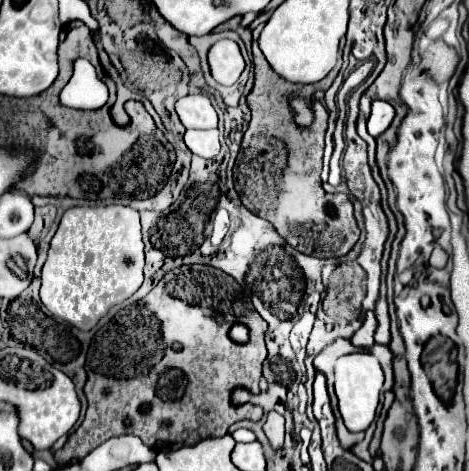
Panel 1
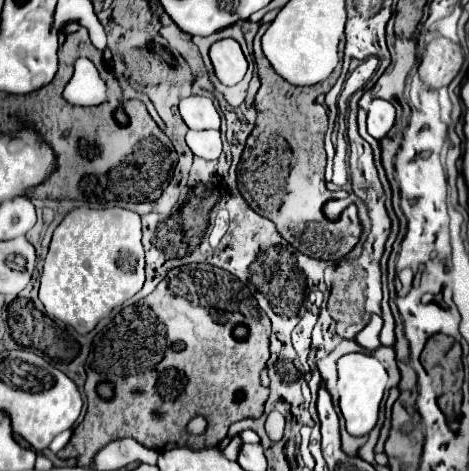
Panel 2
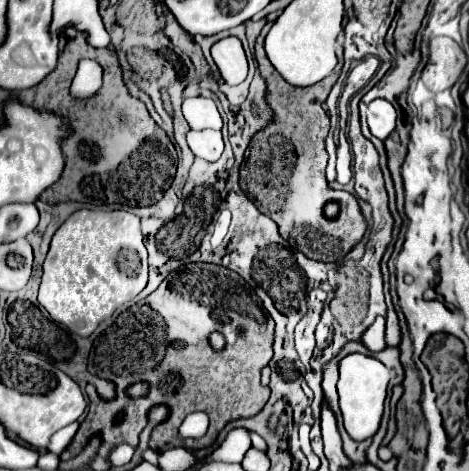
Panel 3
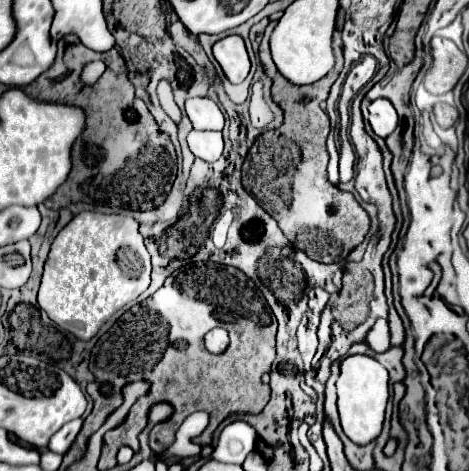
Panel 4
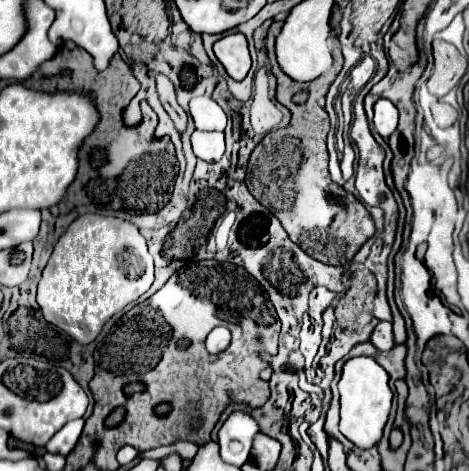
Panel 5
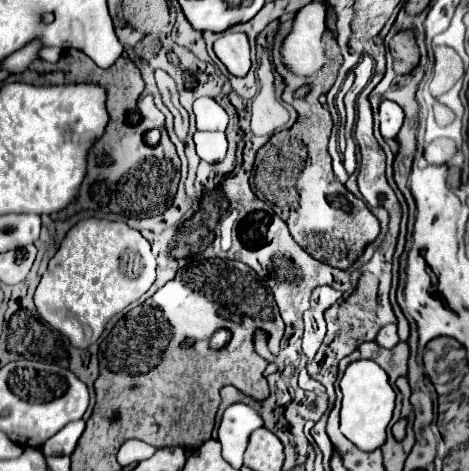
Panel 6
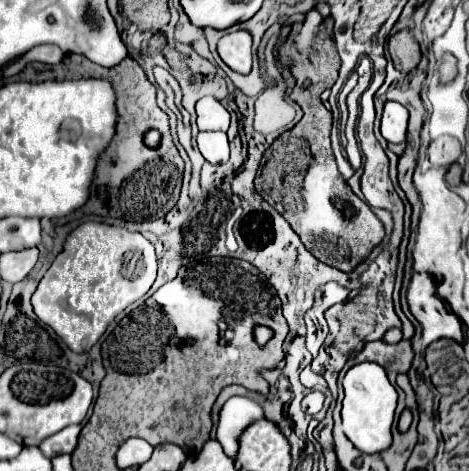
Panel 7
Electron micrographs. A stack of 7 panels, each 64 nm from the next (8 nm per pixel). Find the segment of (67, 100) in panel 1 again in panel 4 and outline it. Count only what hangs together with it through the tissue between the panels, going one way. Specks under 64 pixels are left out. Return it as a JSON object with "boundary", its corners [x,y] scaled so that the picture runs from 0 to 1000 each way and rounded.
{"boundary":[[[192,132],[192,136],[183,136],[179,149],[175,149],[175,157],[171,157],[171,174],[188,178],[188,183],[200,183],[205,170],[217,161],[222,144],[226,140],[217,132]]]}

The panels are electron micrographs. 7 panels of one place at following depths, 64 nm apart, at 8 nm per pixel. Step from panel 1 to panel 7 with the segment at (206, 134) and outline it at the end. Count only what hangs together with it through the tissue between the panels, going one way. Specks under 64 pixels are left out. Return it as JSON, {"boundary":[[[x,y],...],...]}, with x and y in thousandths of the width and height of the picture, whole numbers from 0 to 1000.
{"boundary":[[[422,280],[418,306],[426,327],[439,335],[439,344],[448,348],[486,344],[490,310],[486,310],[482,280]]]}

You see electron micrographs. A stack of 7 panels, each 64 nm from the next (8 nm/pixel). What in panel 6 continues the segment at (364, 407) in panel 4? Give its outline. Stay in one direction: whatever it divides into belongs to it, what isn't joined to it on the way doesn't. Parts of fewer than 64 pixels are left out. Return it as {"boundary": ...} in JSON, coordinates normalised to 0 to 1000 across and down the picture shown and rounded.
{"boundary":[[[755,764],[742,773],[729,807],[729,870],[725,870],[725,917],[776,960],[810,951],[823,934],[823,904],[836,887],[844,837],[827,815],[827,794],[797,764]]]}

